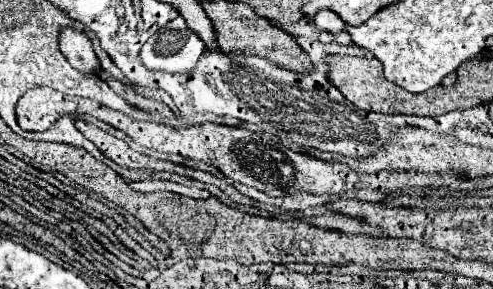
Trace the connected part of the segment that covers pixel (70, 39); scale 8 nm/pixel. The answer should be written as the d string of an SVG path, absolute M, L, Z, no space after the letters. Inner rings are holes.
M62 29L60 31L60 51L72 63L72 67L82 71L84 75L98 75L102 71L102 65L92 49L90 39L80 31Z

